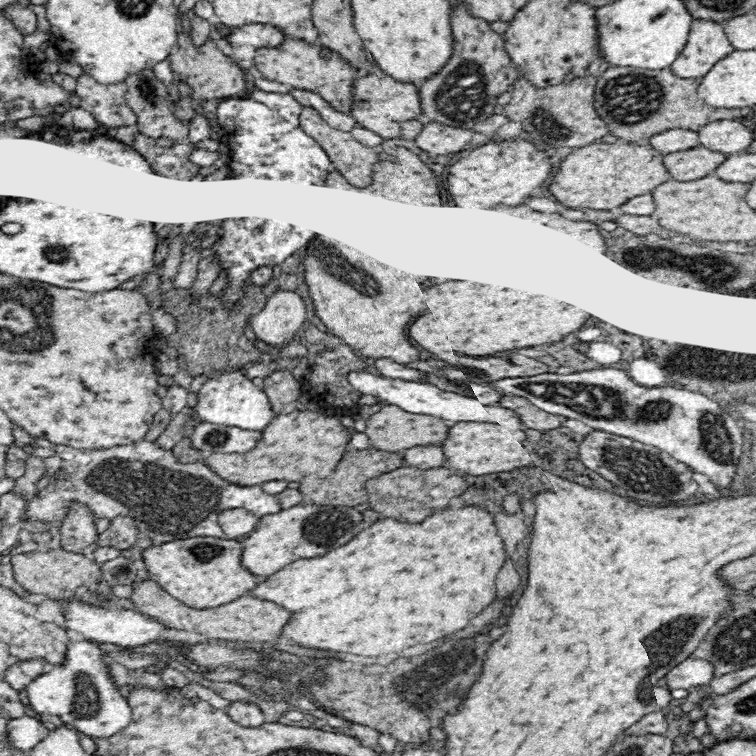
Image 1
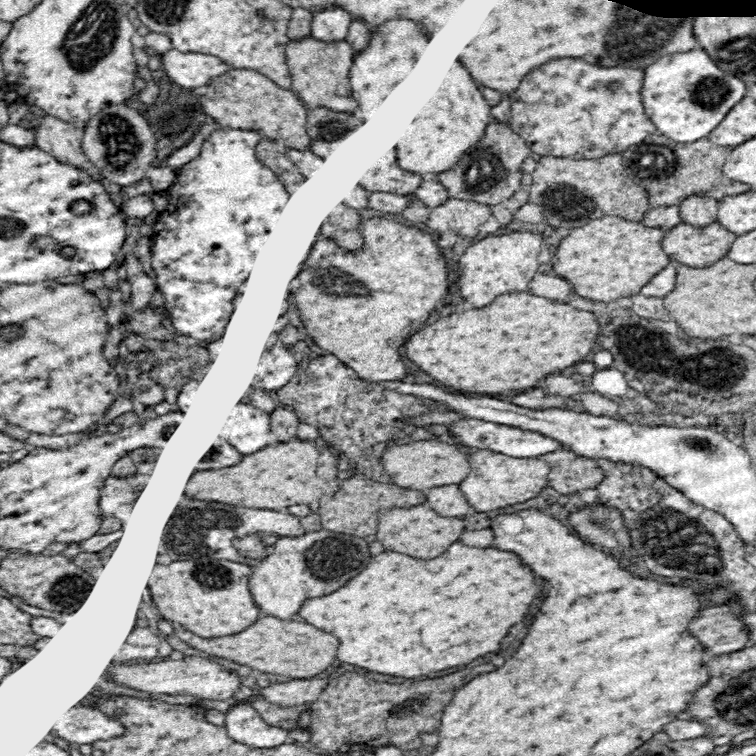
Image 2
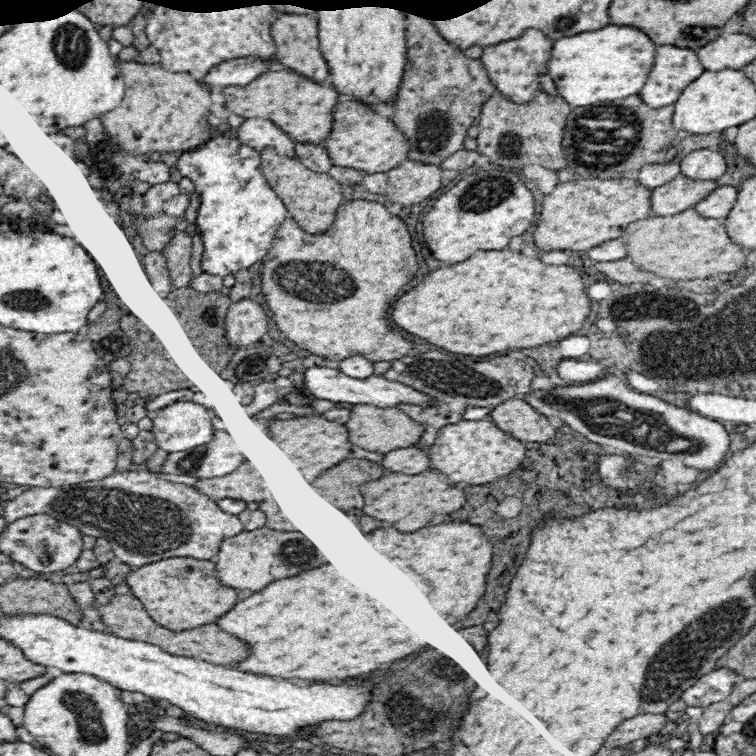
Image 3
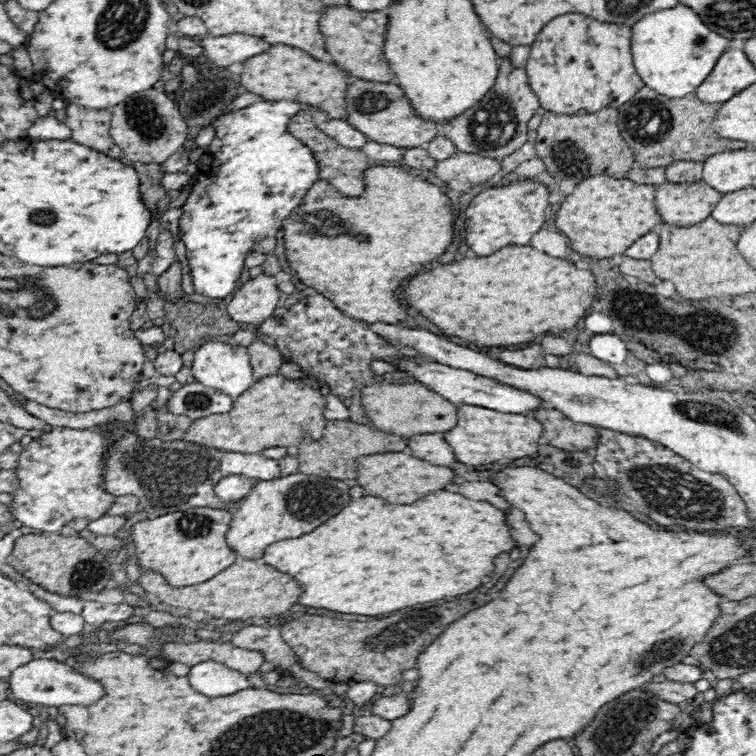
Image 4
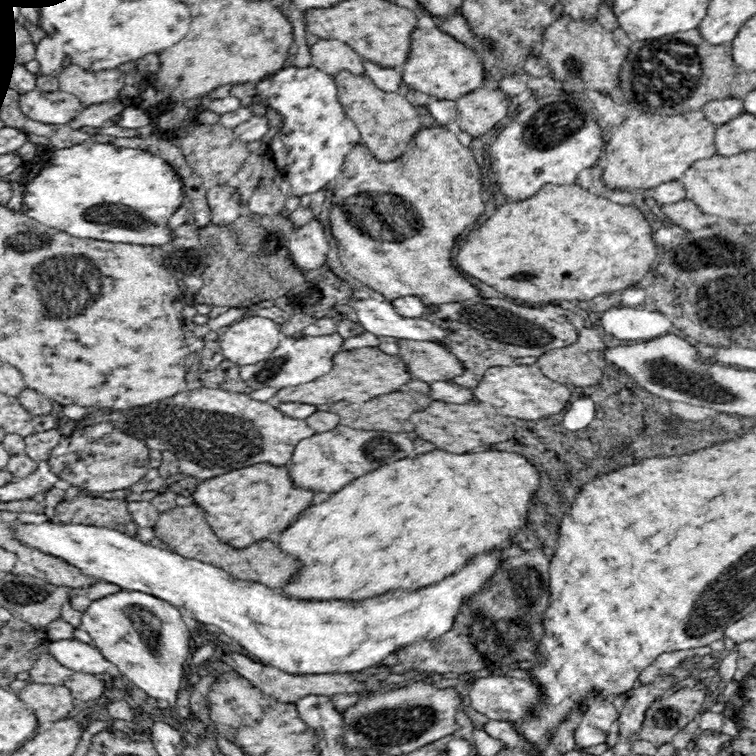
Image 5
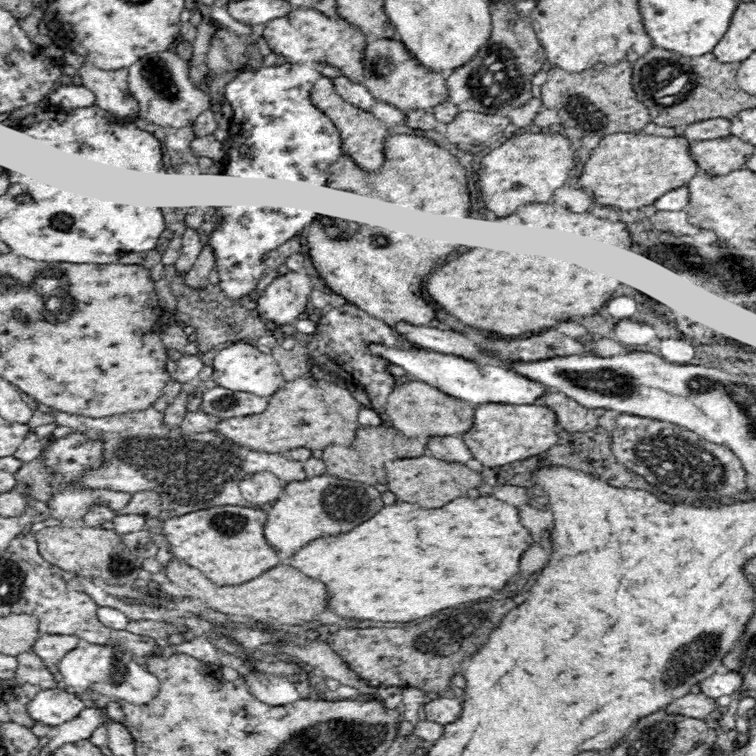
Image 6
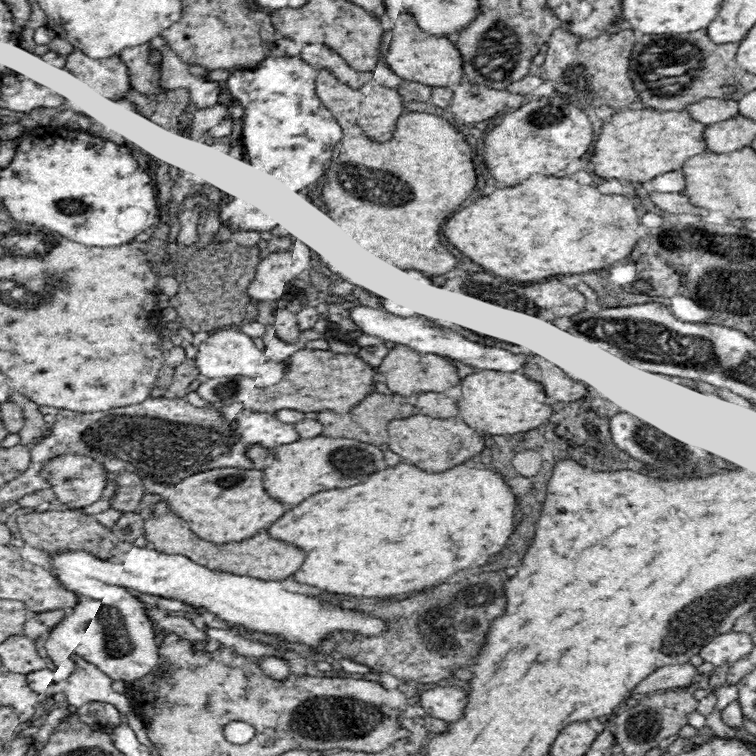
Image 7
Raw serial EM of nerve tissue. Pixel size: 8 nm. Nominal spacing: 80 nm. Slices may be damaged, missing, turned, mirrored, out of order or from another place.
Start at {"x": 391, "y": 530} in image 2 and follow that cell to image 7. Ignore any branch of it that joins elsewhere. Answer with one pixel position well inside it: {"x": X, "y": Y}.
{"x": 433, "y": 444}

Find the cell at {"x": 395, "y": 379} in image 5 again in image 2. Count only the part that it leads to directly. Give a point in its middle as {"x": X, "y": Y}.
{"x": 298, "y": 473}

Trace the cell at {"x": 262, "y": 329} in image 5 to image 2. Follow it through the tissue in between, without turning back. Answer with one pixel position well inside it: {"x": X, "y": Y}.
{"x": 247, "y": 428}

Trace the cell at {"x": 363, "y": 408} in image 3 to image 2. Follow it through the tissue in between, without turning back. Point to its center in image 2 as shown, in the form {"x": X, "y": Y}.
{"x": 423, "y": 464}

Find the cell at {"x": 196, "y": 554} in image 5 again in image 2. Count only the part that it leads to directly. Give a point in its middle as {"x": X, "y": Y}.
{"x": 288, "y": 648}

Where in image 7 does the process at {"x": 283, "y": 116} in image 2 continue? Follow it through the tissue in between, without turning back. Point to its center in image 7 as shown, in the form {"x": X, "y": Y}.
{"x": 354, "y": 33}

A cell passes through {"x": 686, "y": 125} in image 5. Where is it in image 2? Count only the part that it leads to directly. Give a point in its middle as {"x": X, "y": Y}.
{"x": 611, "y": 259}

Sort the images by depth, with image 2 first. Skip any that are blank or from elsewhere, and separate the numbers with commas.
2, 4, 6, 1, 7, 3, 5

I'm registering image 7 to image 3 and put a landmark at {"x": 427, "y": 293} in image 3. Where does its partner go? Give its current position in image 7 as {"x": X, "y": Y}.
{"x": 485, "y": 208}

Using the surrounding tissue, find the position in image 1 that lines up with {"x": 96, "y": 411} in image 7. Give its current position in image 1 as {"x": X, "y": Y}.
{"x": 97, "y": 451}

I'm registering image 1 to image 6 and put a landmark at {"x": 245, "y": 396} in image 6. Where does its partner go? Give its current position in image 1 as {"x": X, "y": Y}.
{"x": 229, "y": 432}

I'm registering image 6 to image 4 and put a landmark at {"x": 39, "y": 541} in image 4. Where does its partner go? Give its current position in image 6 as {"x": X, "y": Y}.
{"x": 65, "y": 536}

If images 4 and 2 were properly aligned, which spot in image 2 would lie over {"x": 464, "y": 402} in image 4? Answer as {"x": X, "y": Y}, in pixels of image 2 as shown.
{"x": 473, "y": 449}

